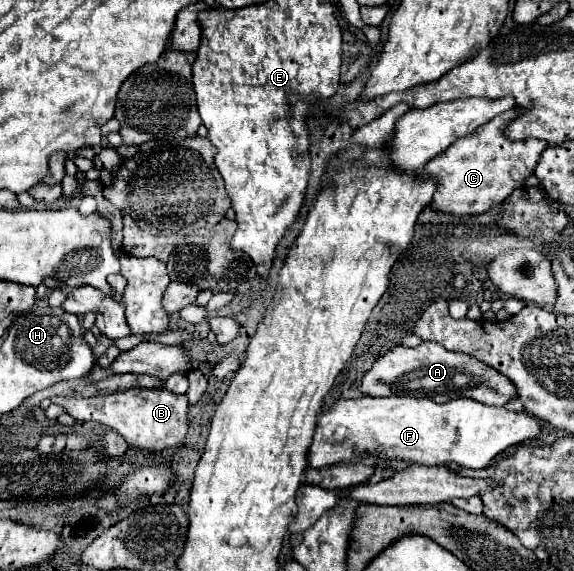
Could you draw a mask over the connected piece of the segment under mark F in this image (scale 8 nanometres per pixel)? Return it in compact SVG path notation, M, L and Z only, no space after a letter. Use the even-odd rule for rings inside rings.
M406 395L406 397L360 397L360 399L338 399L330 409L322 409L322 413L318 415L318 425L316 425L316 433L314 433L314 441L312 441L312 447L310 447L310 455L308 455L308 463L312 465L312 467L326 467L326 465L330 465L330 463L340 463L340 461L352 461L354 459L354 455L356 455L356 461L358 459L364 459L364 453L368 451L370 455L382 455L384 459L402 459L402 461L406 461L406 463L426 463L426 465L444 465L444 463L456 463L456 465L460 465L460 467L468 467L468 469L484 469L484 467L488 467L490 465L490 461L496 457L496 455L500 455L500 453L504 453L508 447L512 447L512 445L520 445L520 443L524 443L524 441L530 441L530 439L538 439L540 435L542 435L542 431L544 431L544 427L546 427L546 423L542 423L540 425L540 419L536 419L534 415L530 415L530 413L526 413L526 411L508 411L508 409L504 409L504 407L488 407L488 405L484 405L484 403L478 403L478 401L474 401L474 399L468 399L468 397L458 397L458 399L454 399L454 401L448 401L448 403L434 403L432 399L426 399L426 397L410 397L410 395Z

